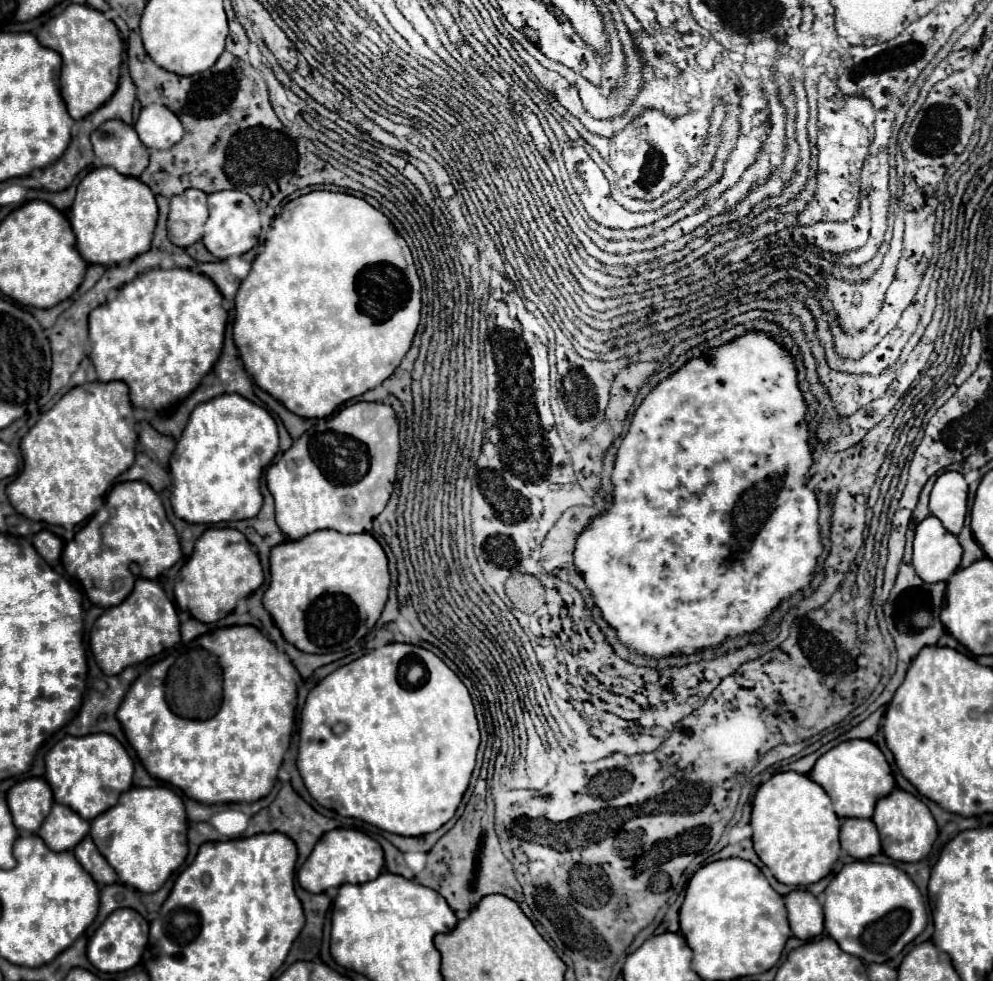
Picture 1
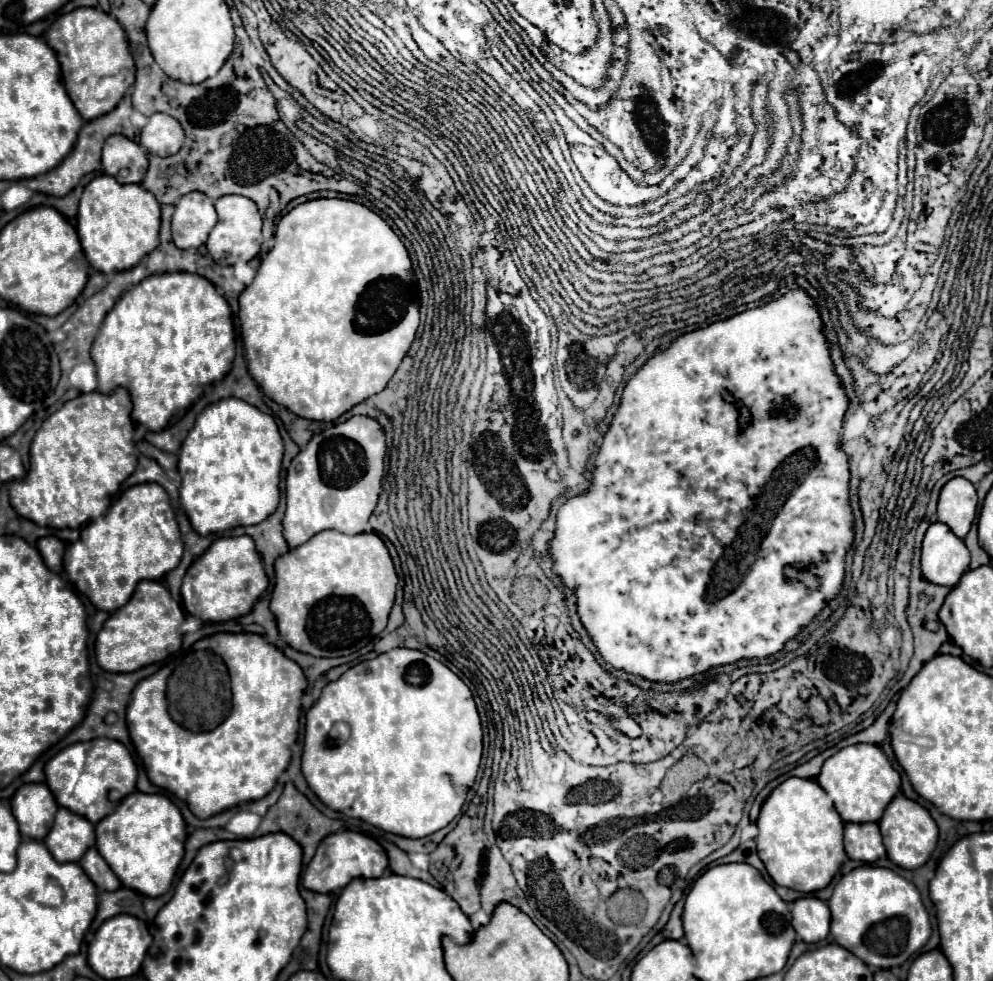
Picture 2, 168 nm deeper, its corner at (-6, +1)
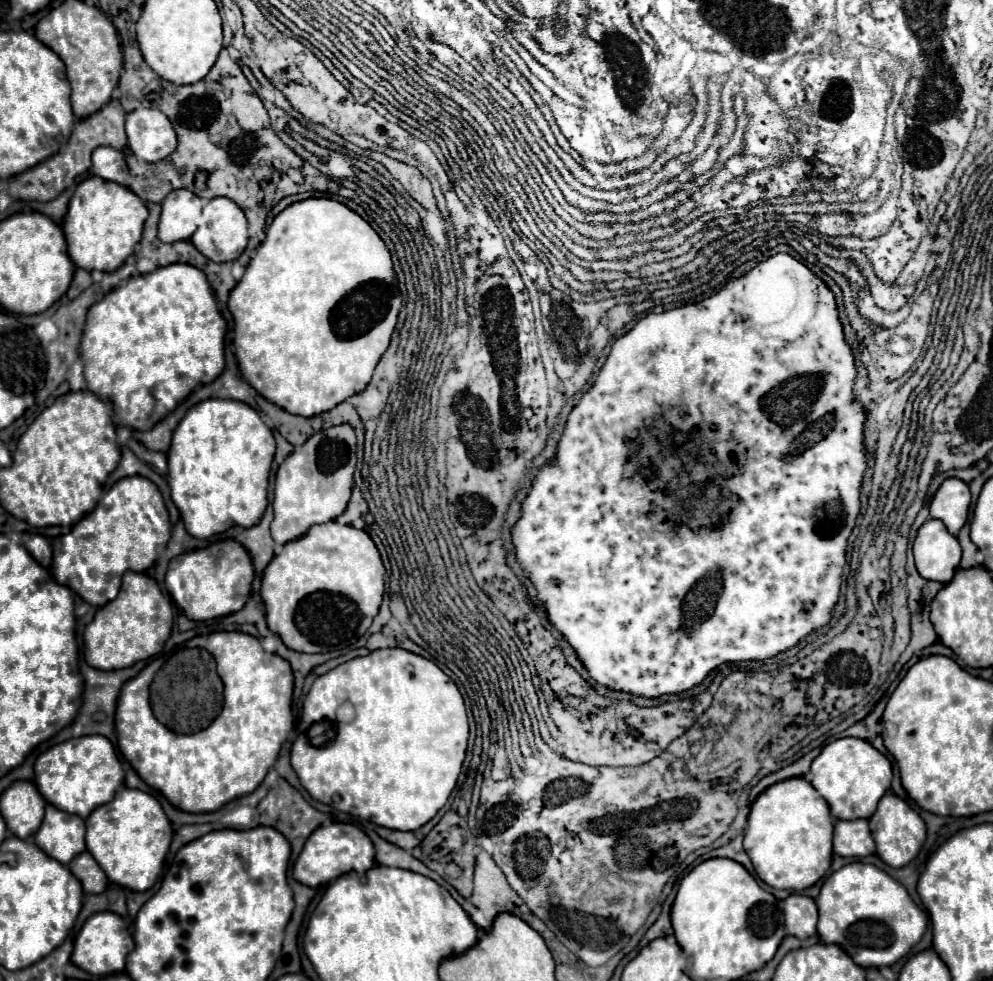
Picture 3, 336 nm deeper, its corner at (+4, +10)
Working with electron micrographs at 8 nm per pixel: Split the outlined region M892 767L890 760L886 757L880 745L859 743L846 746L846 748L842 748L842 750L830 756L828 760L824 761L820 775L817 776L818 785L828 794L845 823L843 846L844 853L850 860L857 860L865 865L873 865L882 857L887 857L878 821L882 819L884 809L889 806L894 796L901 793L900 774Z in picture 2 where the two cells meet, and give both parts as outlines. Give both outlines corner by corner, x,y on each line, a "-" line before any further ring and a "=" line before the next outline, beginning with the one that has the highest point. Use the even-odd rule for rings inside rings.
859,743
846,746
825,760
816,781
828,794
844,823
878,823
884,809
901,793
900,774
892,767
880,745
=
845,823
843,830
843,846
847,858
857,860
861,863
863,862
865,865
873,865
882,857
887,857
878,823

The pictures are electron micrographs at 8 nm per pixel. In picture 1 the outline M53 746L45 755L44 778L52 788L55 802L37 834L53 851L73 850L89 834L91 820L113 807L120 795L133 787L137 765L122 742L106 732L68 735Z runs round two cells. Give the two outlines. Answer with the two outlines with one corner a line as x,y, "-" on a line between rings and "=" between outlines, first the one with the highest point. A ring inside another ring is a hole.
97,732
84,736
64,737
45,755
45,779
52,788
56,803
72,808
84,820
91,822
117,803
120,795
133,787
137,767
122,742
114,735
=
54,802
37,834
53,851
66,851
73,850
89,831
89,821
82,819
72,808

